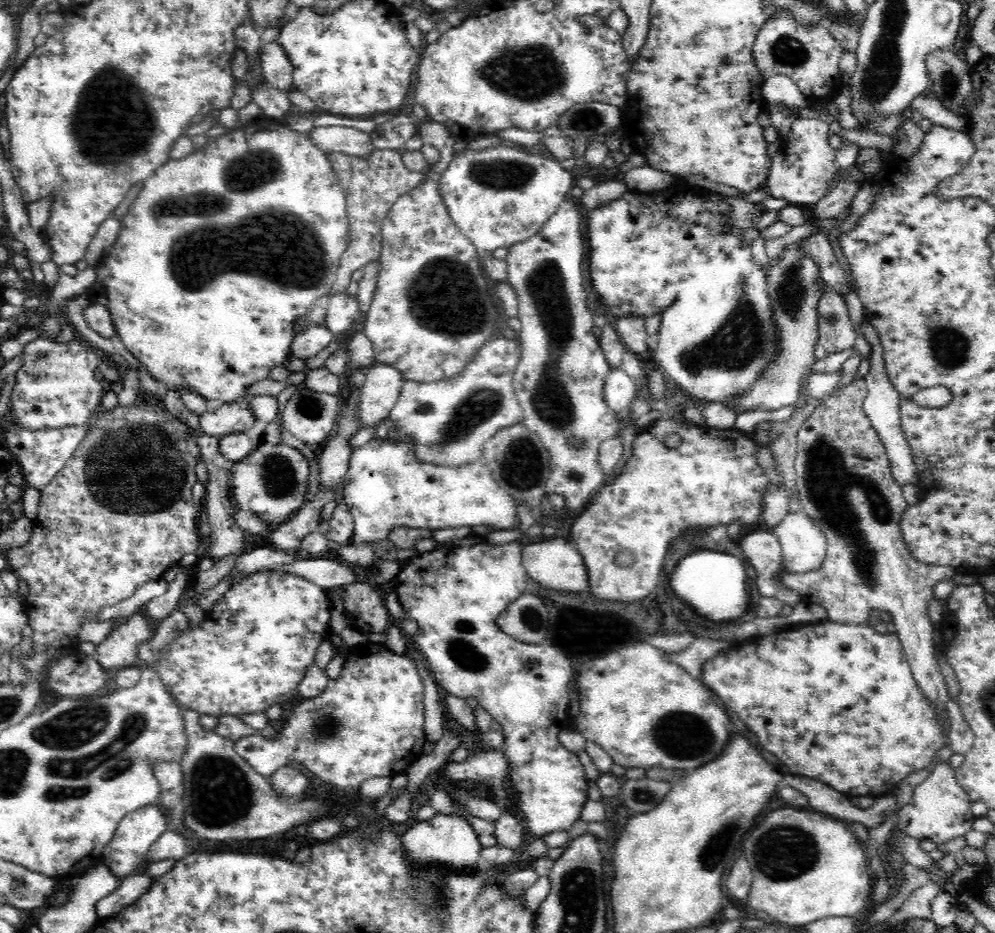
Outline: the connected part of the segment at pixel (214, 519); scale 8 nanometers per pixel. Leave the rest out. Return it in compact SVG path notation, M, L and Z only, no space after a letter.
M198 434L196 443L200 447L201 458L203 458L204 466L207 468L208 479L205 485L205 497L204 504L207 511L207 519L211 528L209 534L211 545L208 556L215 560L224 558L226 555L233 555L236 553L238 557L242 556L246 552L246 545L244 542L244 531L240 529L236 519L234 519L234 512L238 510L236 503L232 501L232 493L230 493L230 478L232 478L232 466L233 461L227 459L220 453L220 447L218 447L219 438L212 435Z

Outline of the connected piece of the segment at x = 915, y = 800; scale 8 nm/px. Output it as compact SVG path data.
M940 762L922 784L915 788L911 801L899 810L896 827L919 841L948 842L973 829L976 816L971 812L972 803L969 794L959 785L955 769L949 762Z

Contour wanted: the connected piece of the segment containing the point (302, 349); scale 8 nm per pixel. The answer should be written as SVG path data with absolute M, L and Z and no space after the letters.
M309 324L305 330L294 335L291 344L291 356L306 360L316 356L320 350L326 348L335 340L334 334L320 324Z

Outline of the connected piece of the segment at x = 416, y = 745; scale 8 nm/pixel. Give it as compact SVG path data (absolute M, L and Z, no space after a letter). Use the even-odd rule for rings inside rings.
M374 639L371 644L365 647L357 647L355 649L349 649L345 657L344 669L340 678L332 680L328 678L328 685L326 690L322 692L318 697L308 698L301 704L294 706L292 714L286 717L286 724L280 732L276 732L276 736L268 738L259 735L244 736L234 742L234 750L241 758L244 758L245 762L248 762L249 766L252 766L256 773L261 774L264 777L269 778L272 774L276 773L276 770L284 766L289 766L292 762L304 765L309 771L314 773L320 780L324 782L330 782L334 784L340 790L345 790L347 794L355 794L361 792L361 788L365 786L367 780L370 778L376 778L378 776L389 776L392 777L397 773L404 773L408 766L412 765L412 762L416 762L423 753L424 743L427 741L425 737L424 723L425 723L425 710L424 710L424 682L422 677L416 669L416 663L410 657L406 655L398 656L394 652L390 651L383 643L382 639Z

